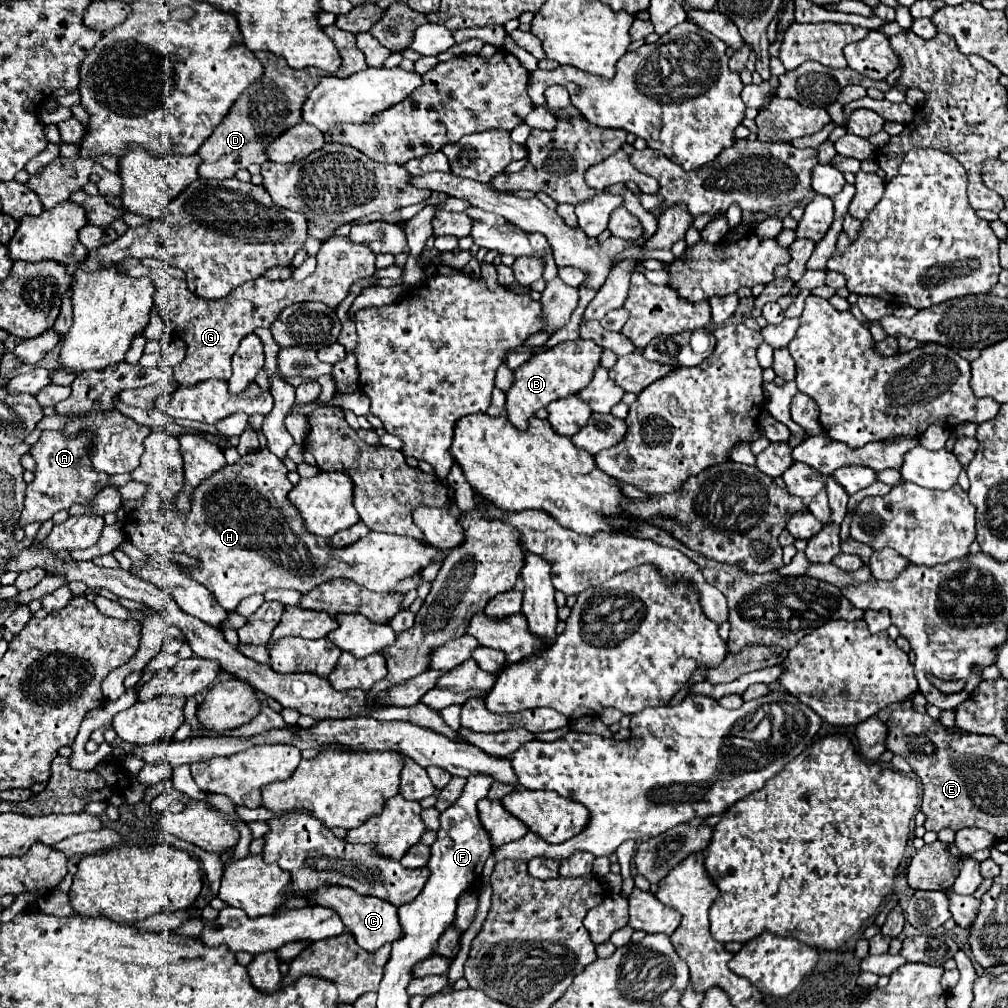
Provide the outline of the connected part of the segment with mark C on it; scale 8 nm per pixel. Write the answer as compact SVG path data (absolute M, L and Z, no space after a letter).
M343 887L319 889L319 893L315 893L315 901L323 907L337 911L341 921L345 923L347 933L351 933L355 937L355 941L369 953L375 953L385 943L397 941L397 937L403 937L403 929L401 929L399 917L397 917L397 907L393 907L387 901L381 901L375 897L363 897L363 895L357 895L355 891L343 889Z

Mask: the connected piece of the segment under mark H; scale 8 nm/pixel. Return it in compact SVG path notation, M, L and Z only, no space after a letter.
M153 431L145 437L143 445L145 453L141 457L141 465L131 473L131 479L147 485L147 491L143 495L141 505L133 509L125 519L127 539L145 555L161 555L165 559L171 559L171 555L175 553L185 553L189 557L195 557L199 565L195 569L183 569L183 571L193 581L207 587L221 603L221 607L227 611L233 611L241 603L241 599L255 593L265 593L269 589L281 587L281 589L295 589L301 595L305 595L315 587L319 587L321 583L341 577L355 581L357 585L363 585L369 591L387 593L403 577L409 577L419 569L425 569L439 553L439 549L423 545L413 537L401 537L393 533L389 535L369 531L365 537L347 547L333 547L331 539L309 533L305 529L301 513L287 499L287 493L293 487L293 483L287 479L287 467L269 449L259 449L255 453L243 455L237 463L225 465L209 479L205 479L191 497L191 513L181 517L173 513L171 515L161 513L161 501L169 501L175 493L179 493L179 489L183 489L183 459L179 453L179 441L167 431Z

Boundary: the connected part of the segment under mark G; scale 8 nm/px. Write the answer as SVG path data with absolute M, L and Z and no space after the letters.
M337 237L321 245L317 269L303 281L269 281L259 277L255 281L242 283L239 289L233 289L219 301L203 301L201 297L195 297L183 279L175 279L161 269L149 269L135 257L123 259L119 263L119 271L129 277L151 277L155 285L155 307L163 323L179 331L179 338L187 347L186 357L173 368L174 379L181 387L193 387L207 379L227 381L231 377L231 357L241 339L253 333L257 327L271 327L285 307L303 301L321 301L335 309L347 297L349 287L357 279L371 277L375 273L375 255L361 243L353 245L347 237Z

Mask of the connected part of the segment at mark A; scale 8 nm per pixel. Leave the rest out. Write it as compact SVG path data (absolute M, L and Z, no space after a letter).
M43 431L41 439L31 447L31 455L37 463L35 469L35 481L27 485L25 493L25 509L21 513L21 527L33 523L33 521L47 521L57 511L69 509L75 501L91 501L89 497L95 497L105 487L105 481L109 475L95 473L91 469L91 461L87 457L87 435L83 437L63 437L63 433L51 433Z

